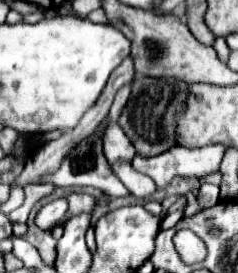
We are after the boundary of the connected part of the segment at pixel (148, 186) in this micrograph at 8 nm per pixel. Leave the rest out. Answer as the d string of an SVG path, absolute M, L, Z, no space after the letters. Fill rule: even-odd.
M117 164L113 166L113 170L121 178L121 182L125 182L133 196L149 198L155 192L155 182L145 174L137 174L137 170L131 168L131 164Z

